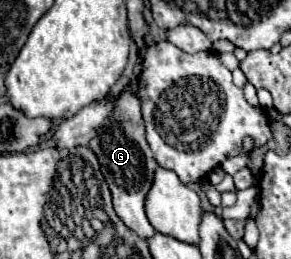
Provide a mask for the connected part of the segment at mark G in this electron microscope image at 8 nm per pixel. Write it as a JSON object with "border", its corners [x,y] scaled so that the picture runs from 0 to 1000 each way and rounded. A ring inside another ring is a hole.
{"border":[[[488,286],[447,309],[426,347],[412,355],[399,409],[385,417],[385,440],[371,448],[364,479],[351,479],[330,510],[330,525],[309,541],[302,571],[330,595],[344,625],[344,656],[371,703],[371,726],[385,741],[385,780],[405,842],[454,888],[467,896],[488,927],[509,927],[529,911],[529,880],[509,857],[495,826],[495,772],[515,741],[529,664],[543,649],[529,595],[502,548],[502,502],[495,502],[495,456],[488,456],[488,386],[474,371],[488,324]]]}

